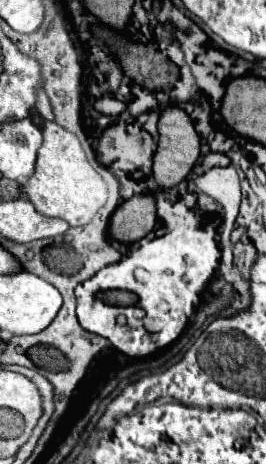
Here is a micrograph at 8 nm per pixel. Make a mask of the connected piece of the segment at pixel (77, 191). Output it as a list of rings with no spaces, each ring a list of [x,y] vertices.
[[[46,122],[42,134],[44,144],[38,152],[36,172],[22,186],[24,196],[32,204],[36,204],[36,210],[44,212],[44,216],[60,216],[68,220],[70,226],[84,226],[108,200],[106,180],[90,166],[76,134],[64,130],[54,122]]]

